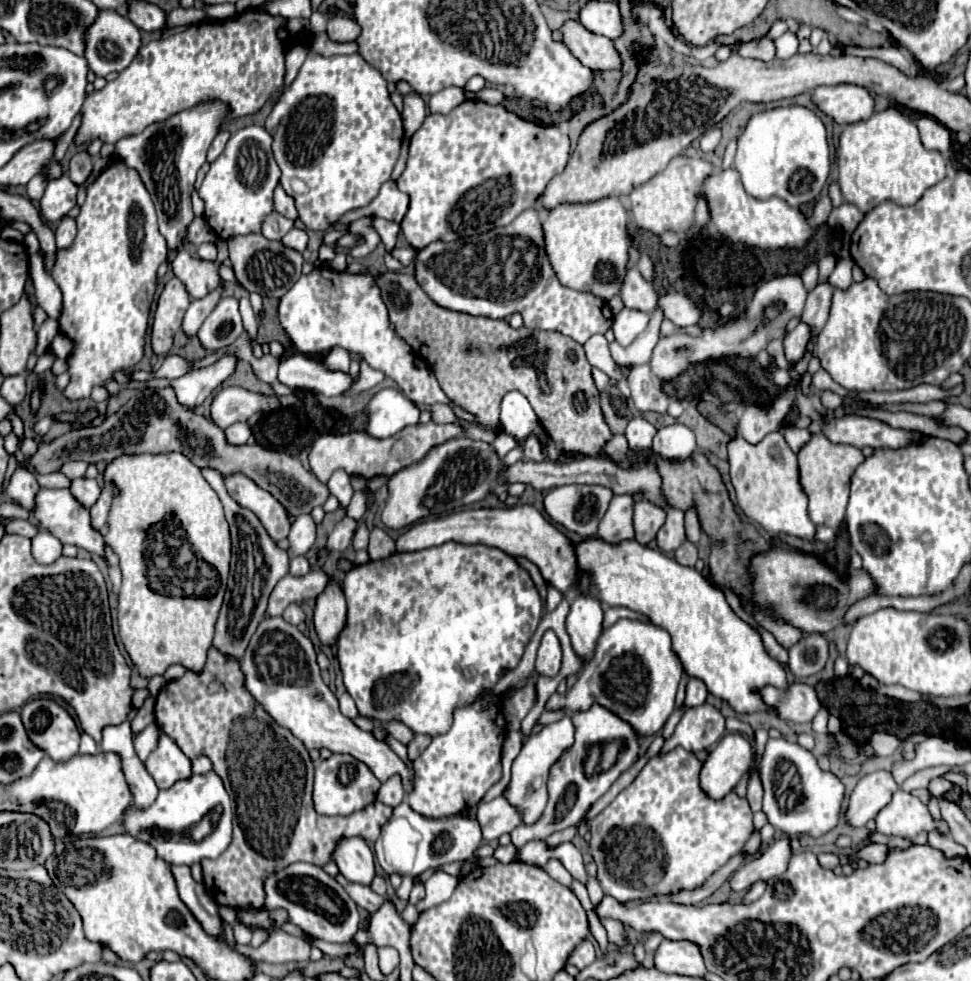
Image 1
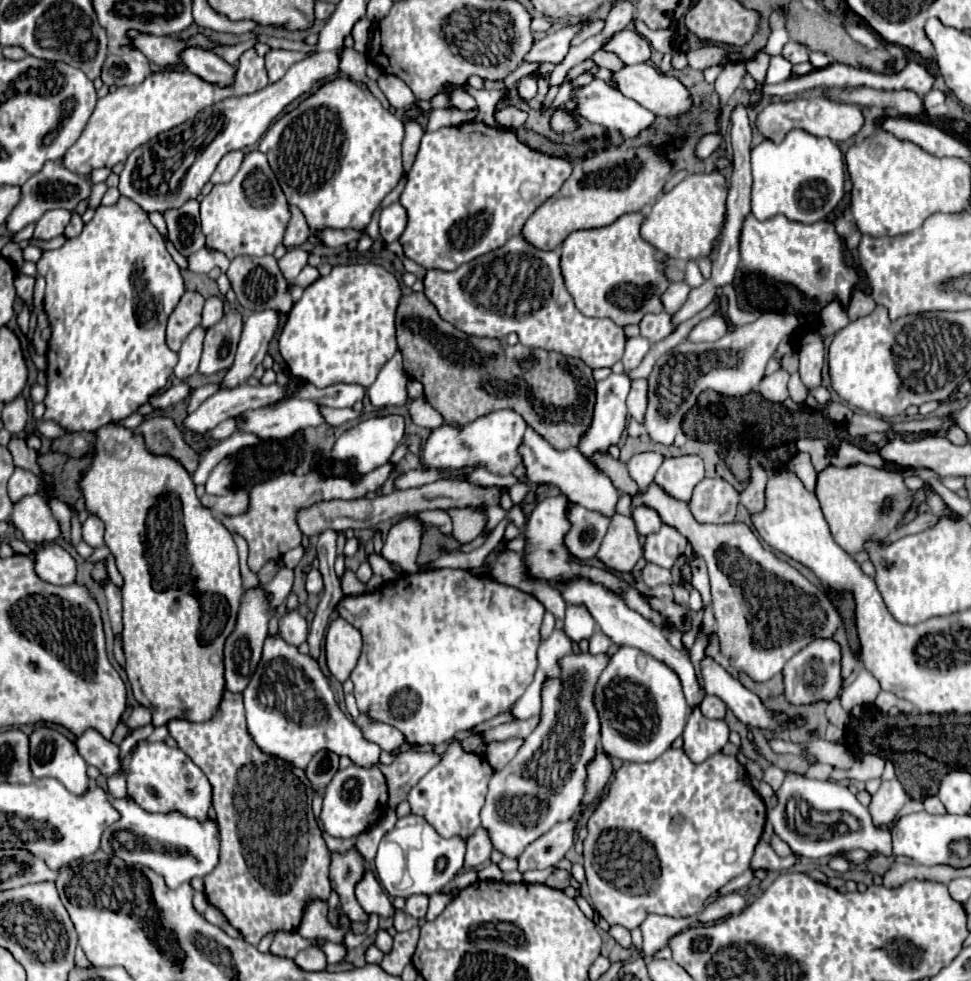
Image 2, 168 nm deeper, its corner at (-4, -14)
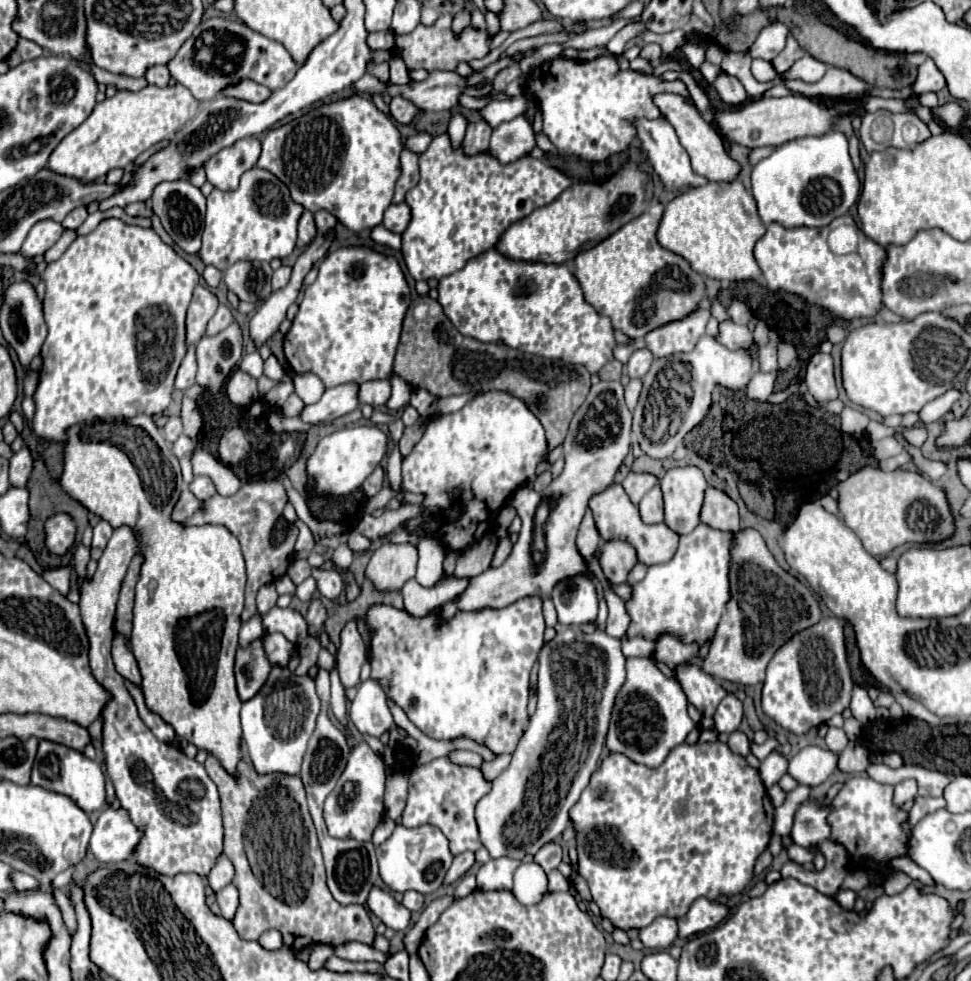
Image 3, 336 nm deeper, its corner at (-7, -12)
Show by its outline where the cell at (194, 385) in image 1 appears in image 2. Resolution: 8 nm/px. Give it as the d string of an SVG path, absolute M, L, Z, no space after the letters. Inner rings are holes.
M274 310L254 312L244 322L236 360L224 378L224 388L236 388L252 376L254 368L266 356L268 342L272 340L276 328L278 328L278 312L274 312Z

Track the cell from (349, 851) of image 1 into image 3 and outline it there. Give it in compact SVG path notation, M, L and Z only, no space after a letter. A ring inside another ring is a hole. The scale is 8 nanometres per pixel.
M373 886L371 892L369 892L367 908L369 908L387 928L405 930L405 928L409 926L411 912L409 912L403 904L395 902L395 898L393 898L389 892L385 892L385 890L377 888L377 886Z

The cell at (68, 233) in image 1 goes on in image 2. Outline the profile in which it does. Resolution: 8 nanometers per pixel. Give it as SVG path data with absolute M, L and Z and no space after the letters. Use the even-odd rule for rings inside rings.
M72 212L70 224L66 226L66 232L64 232L64 236L66 236L66 238L74 238L74 236L78 236L78 234L82 232L82 226L84 226L82 218L80 218L76 212Z

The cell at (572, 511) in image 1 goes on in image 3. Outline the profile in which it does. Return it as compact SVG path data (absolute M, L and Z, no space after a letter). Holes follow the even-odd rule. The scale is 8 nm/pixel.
M591 510L585 512L583 516L583 522L579 526L579 534L577 534L577 550L579 554L587 560L587 562L593 562L595 560L595 552L599 548L599 542L601 542L601 534L595 526L595 520L593 520L593 514Z

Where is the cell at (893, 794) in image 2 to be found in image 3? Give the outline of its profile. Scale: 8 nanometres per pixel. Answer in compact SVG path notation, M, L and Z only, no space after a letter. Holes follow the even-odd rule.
M903 780L895 786L895 792L893 792L893 804L895 806L905 806L909 800L913 800L917 796L917 784L913 780Z

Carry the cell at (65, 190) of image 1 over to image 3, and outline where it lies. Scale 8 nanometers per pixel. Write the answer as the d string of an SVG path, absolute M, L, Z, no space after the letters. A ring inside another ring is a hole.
M41 220L41 222L37 222L31 228L27 240L23 242L21 254L25 258L41 256L49 246L53 246L59 240L59 236L63 234L63 230L65 228L61 226L61 222L55 222L55 220Z

